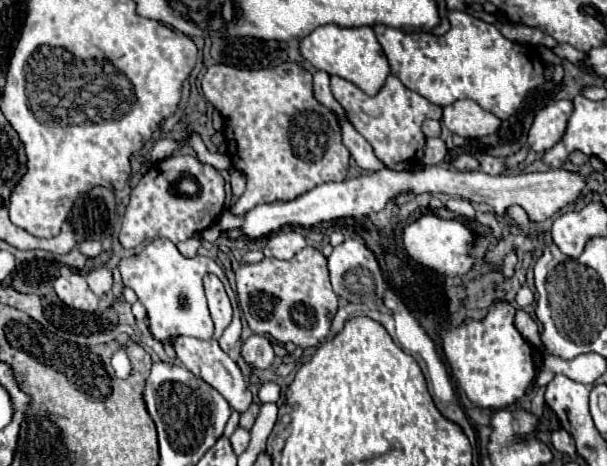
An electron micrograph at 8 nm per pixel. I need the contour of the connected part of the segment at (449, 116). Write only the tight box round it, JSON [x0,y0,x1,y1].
[442,100,500,138]

